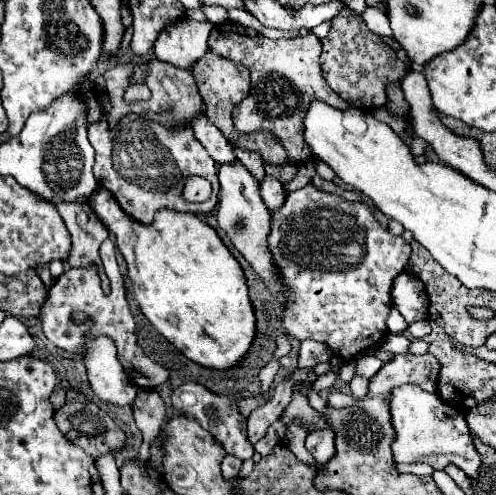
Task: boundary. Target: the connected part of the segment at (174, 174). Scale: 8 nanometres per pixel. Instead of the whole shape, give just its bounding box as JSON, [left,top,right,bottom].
[88,115,220,223]

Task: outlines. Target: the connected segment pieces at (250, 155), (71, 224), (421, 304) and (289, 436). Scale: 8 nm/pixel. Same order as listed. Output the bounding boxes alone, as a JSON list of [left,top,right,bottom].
[[230,143,264,181],[54,203,110,295],[392,273,428,325],[286,421,324,473]]

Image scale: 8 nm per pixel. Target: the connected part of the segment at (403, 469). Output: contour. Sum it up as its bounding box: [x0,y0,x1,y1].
[394,463,434,475]

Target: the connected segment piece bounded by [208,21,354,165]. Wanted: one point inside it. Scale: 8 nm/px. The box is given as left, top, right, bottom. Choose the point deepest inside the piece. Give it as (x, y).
(286, 77)

